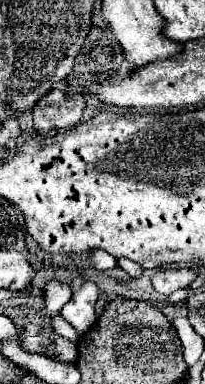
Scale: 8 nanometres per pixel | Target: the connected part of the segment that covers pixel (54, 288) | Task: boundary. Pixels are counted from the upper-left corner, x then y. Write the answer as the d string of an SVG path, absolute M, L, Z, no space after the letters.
M51 281L45 291L45 309L47 309L49 317L57 315L61 311L61 307L71 299L71 295L73 295L73 291L69 289L69 285L59 283L59 281Z

